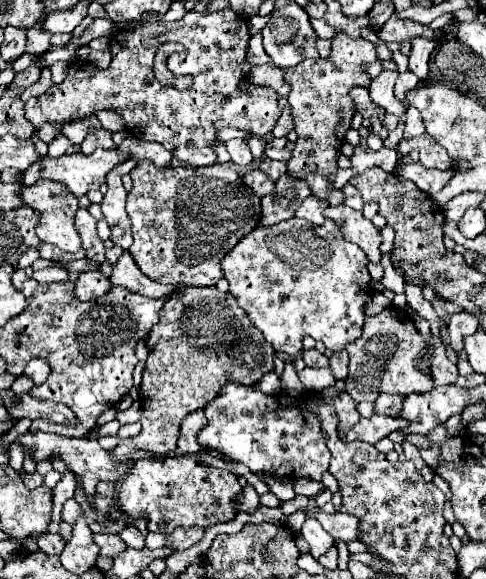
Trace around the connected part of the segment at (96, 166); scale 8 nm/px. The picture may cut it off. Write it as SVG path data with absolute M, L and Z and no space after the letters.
M98 148L98 150L92 152L90 156L84 156L84 154L80 154L80 152L64 154L64 156L60 156L60 158L44 156L44 158L40 158L38 162L34 162L28 170L24 170L18 182L24 184L24 186L32 186L34 182L38 182L38 180L42 180L42 178L48 178L48 180L54 180L54 182L66 186L66 190L68 190L70 194L74 194L76 198L80 198L80 196L84 196L84 194L90 192L90 190L98 190L100 184L104 182L106 174L108 174L116 164L120 164L120 162L124 162L124 160L126 160L126 156L120 156L116 150L102 150L102 148Z

